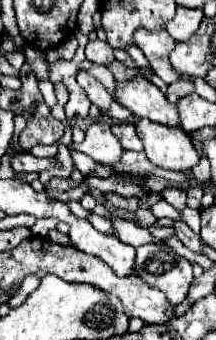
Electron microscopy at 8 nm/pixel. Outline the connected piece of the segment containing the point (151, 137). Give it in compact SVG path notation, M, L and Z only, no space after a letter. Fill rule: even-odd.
M139 119L135 129L143 141L149 161L157 167L183 173L199 163L199 155L181 127L157 125L149 119Z

